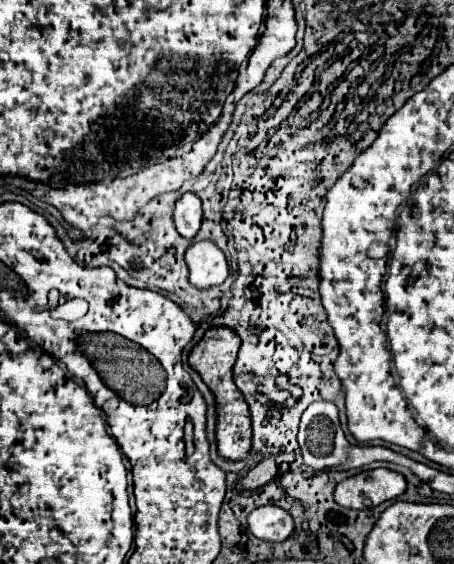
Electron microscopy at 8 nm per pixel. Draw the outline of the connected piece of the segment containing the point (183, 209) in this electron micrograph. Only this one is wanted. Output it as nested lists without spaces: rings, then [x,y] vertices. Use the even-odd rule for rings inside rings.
[[[185,193],[175,205],[175,225],[185,239],[193,239],[201,227],[201,199],[195,193]]]

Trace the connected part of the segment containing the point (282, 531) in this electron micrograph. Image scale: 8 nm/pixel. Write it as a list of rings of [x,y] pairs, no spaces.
[[[277,505],[257,507],[249,513],[247,523],[249,531],[263,541],[285,541],[293,533],[291,515]]]

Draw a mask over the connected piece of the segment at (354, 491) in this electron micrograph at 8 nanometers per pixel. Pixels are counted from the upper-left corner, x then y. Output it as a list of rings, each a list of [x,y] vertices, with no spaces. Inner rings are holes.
[[[373,469],[357,473],[335,487],[335,501],[341,507],[365,509],[403,495],[407,483],[401,473],[391,469]]]

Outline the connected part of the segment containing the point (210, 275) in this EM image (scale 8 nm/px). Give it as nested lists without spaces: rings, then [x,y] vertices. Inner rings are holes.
[[[209,239],[193,243],[185,251],[185,261],[189,265],[189,281],[199,289],[221,285],[229,275],[225,253]]]

